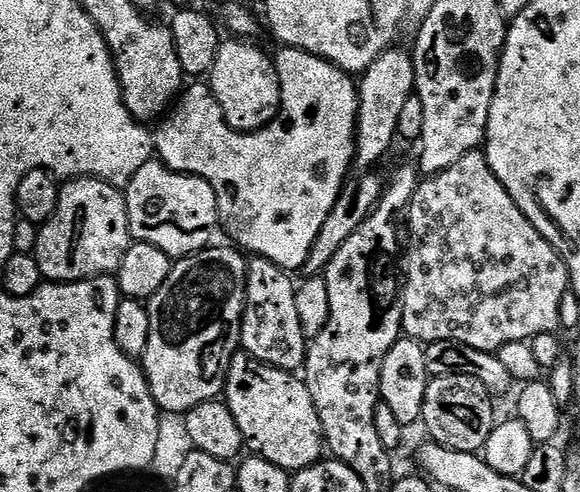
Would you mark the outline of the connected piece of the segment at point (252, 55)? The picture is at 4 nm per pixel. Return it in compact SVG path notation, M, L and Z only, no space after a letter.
M248 39L225 40L218 51L218 59L214 59L210 74L210 88L218 99L224 122L238 133L265 129L280 112L282 100L275 60L252 44L256 43Z

